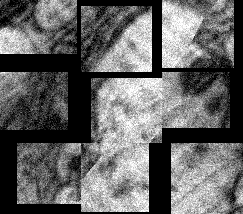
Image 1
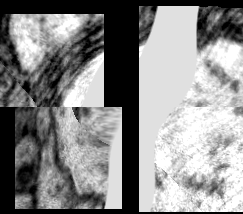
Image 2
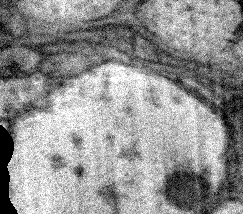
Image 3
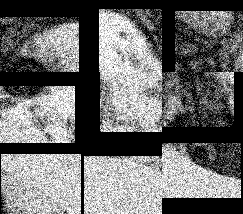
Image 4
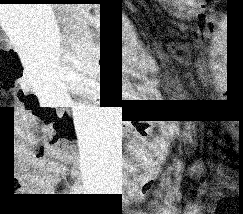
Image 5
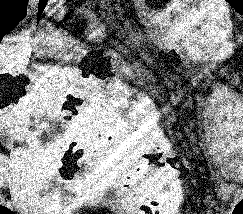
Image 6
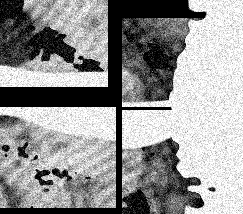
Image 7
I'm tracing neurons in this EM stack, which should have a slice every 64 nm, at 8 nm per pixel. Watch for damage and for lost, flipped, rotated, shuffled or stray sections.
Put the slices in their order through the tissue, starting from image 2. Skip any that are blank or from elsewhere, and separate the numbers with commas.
2, 7, 6, 5, 4, 1, 3

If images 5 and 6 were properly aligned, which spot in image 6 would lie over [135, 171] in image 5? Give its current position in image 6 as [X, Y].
[46, 88]

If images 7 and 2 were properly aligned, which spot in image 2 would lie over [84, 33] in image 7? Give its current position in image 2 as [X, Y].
[203, 98]

